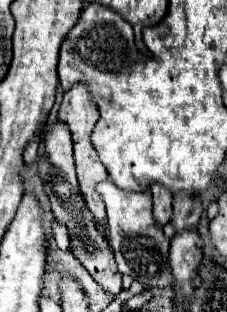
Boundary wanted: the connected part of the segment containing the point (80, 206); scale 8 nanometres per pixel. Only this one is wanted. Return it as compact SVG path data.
M57 123L51 131L43 129L45 135L45 151L47 155L39 161L39 175L45 181L45 191L51 201L51 211L55 219L67 227L69 239L71 239L71 251L79 259L79 263L91 273L91 277L107 291L119 293L121 291L121 273L117 269L113 251L109 249L107 239L97 231L97 225L93 223L93 215L81 195L77 177L75 177L75 161L73 161L73 143L71 133L65 127L65 123Z

